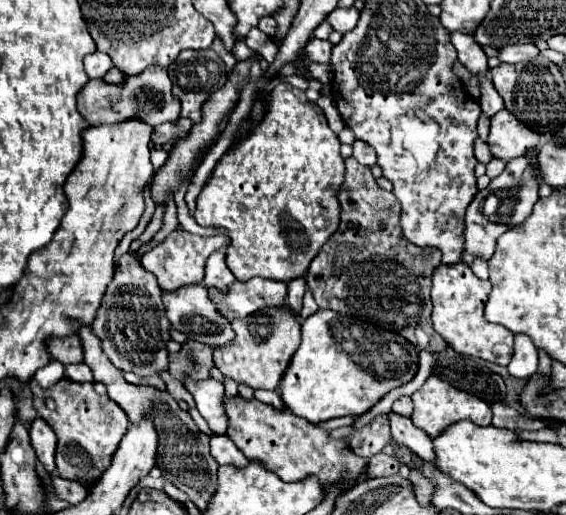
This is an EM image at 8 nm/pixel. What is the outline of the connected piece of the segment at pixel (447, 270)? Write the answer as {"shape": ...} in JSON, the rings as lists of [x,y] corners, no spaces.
{"shape":[[[463,261],[455,265],[441,265],[433,273],[433,327],[445,339],[445,343],[457,353],[479,357],[497,365],[507,365],[513,357],[513,333],[501,325],[493,325],[483,317],[483,307],[491,291],[489,281],[475,277],[471,267]]]}

